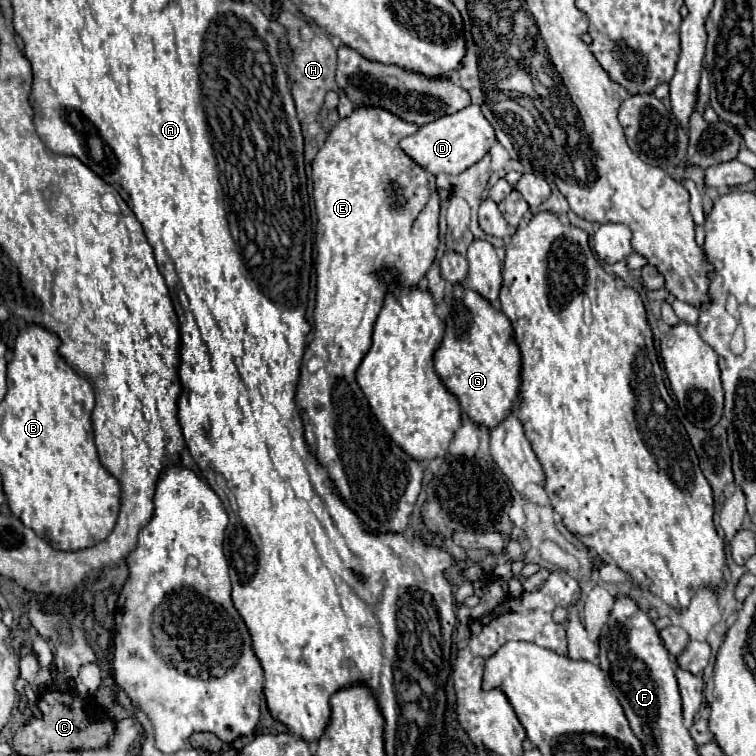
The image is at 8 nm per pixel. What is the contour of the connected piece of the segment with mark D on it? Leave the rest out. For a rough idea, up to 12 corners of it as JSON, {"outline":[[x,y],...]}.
{"outline":[[480,107],[444,115],[400,147],[434,175],[458,175],[496,143]]}

